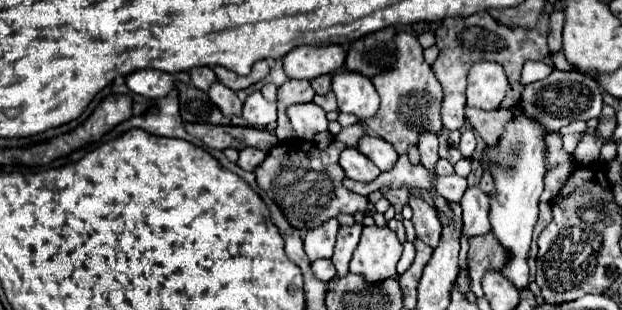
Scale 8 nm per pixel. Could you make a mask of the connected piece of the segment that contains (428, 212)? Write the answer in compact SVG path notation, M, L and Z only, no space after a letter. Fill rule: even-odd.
M411 198L409 206L413 208L413 226L417 238L435 248L441 238L441 222L437 218L437 210L423 202L421 198Z

